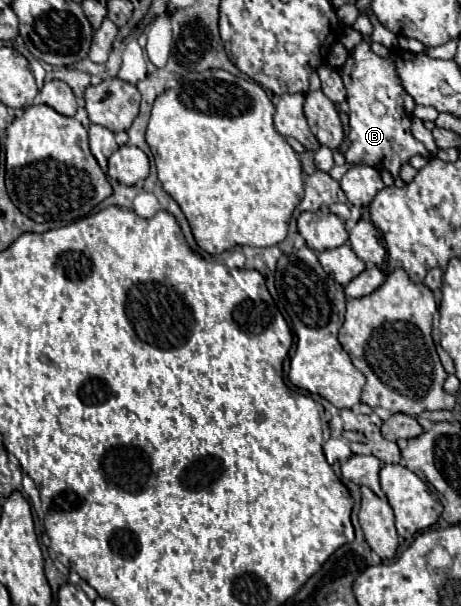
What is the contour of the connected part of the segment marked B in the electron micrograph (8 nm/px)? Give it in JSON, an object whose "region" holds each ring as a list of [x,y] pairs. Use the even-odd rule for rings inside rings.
{"region":[[[362,41],[351,51],[347,63],[339,67],[339,75],[343,79],[343,85],[347,91],[347,103],[349,103],[351,147],[345,153],[347,161],[365,163],[371,167],[385,167],[387,171],[393,173],[393,177],[397,177],[399,167],[407,163],[413,155],[419,153],[427,157],[425,145],[413,139],[409,131],[411,115],[407,117],[407,111],[403,109],[405,91],[401,89],[393,63],[377,57],[369,49],[369,43]]]}

